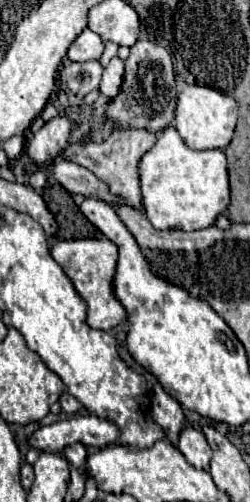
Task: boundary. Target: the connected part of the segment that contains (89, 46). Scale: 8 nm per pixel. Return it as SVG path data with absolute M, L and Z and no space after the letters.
M84 29L76 39L74 43L70 45L66 57L70 61L94 61L94 59L100 59L102 55L102 49L104 49L104 43L102 39L90 31L90 29Z

